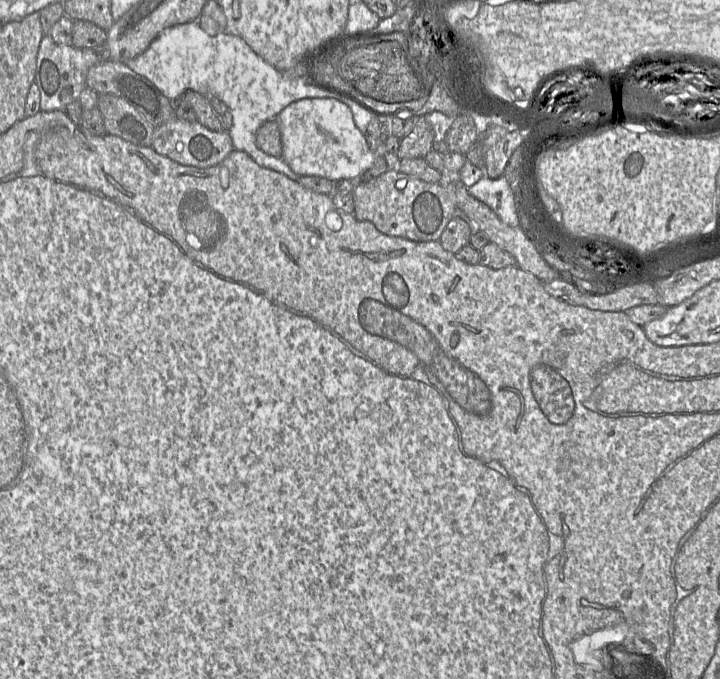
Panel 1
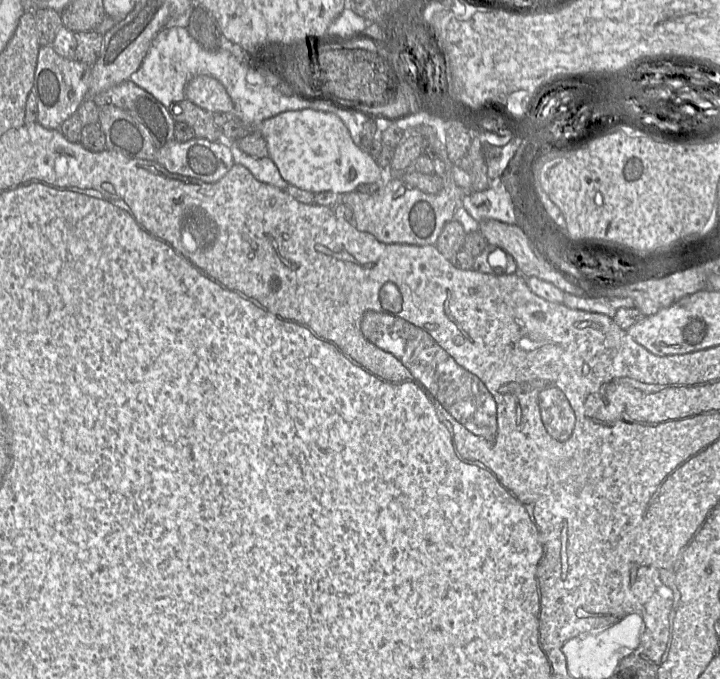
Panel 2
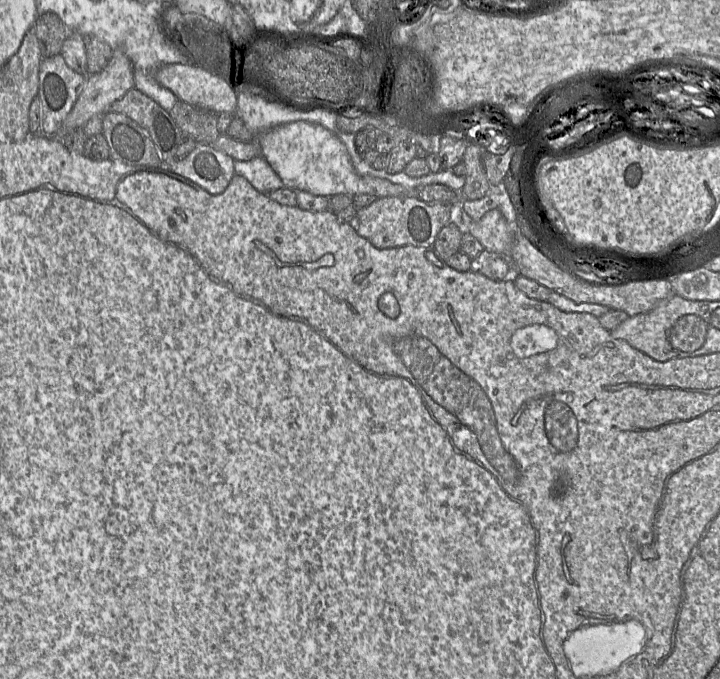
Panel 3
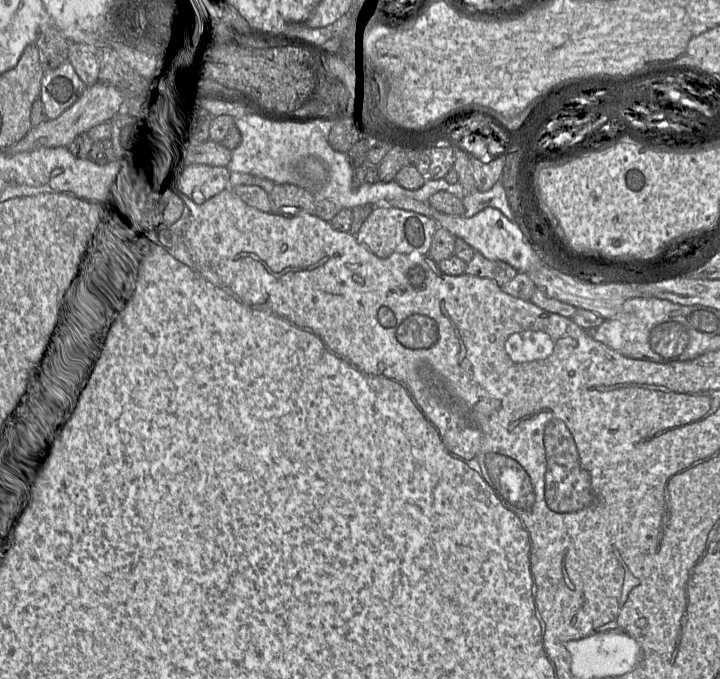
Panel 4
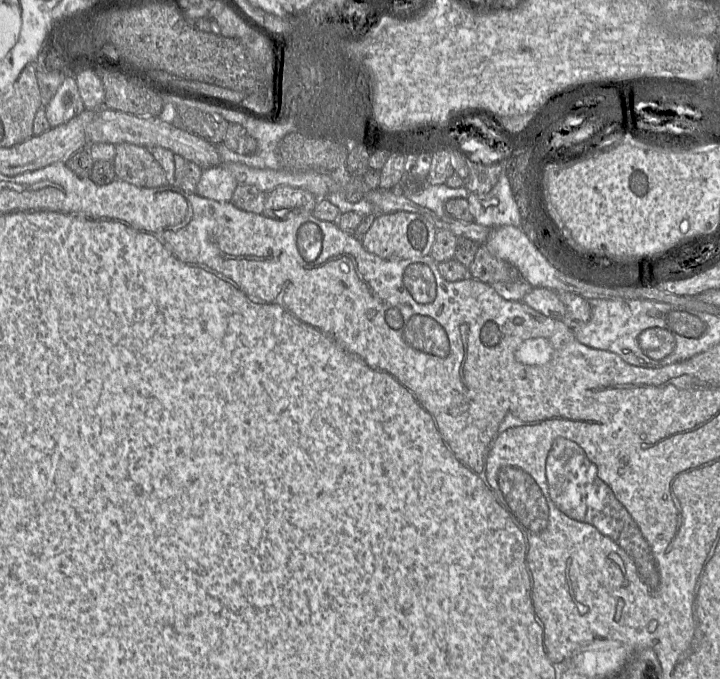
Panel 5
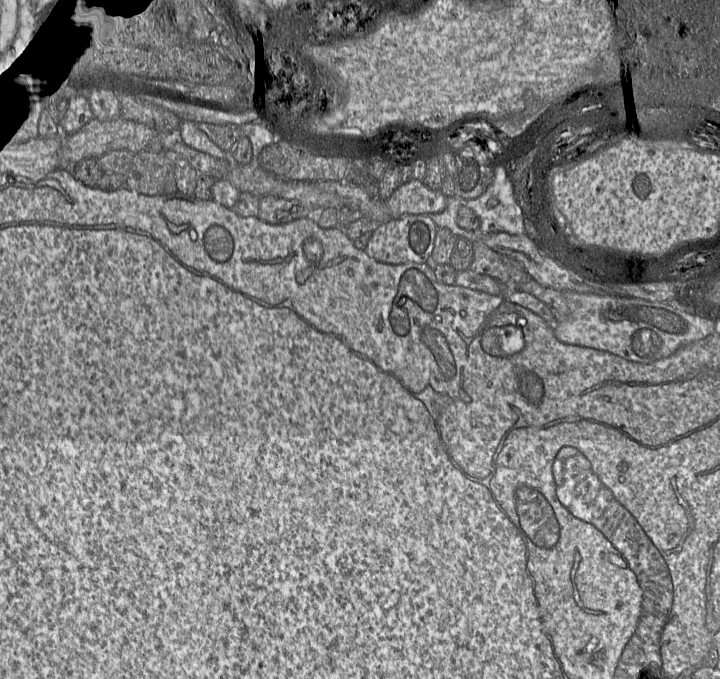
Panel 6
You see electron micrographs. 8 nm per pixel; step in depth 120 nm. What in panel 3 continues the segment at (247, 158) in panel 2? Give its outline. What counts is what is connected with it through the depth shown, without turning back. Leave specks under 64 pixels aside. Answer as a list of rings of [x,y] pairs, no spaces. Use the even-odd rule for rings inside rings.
[[[261,155],[247,161],[234,160],[234,170],[235,174],[243,176],[261,193],[284,186],[277,173]]]

